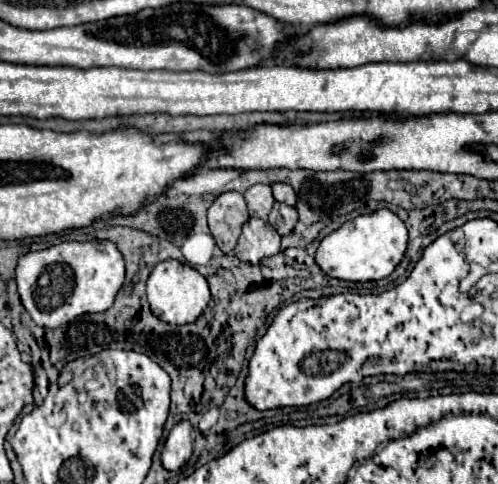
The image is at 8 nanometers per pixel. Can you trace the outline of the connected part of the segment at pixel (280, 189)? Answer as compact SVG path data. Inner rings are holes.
M288 183L272 185L272 193L274 193L276 201L286 203L286 205L296 205L296 193L294 193L294 189Z

